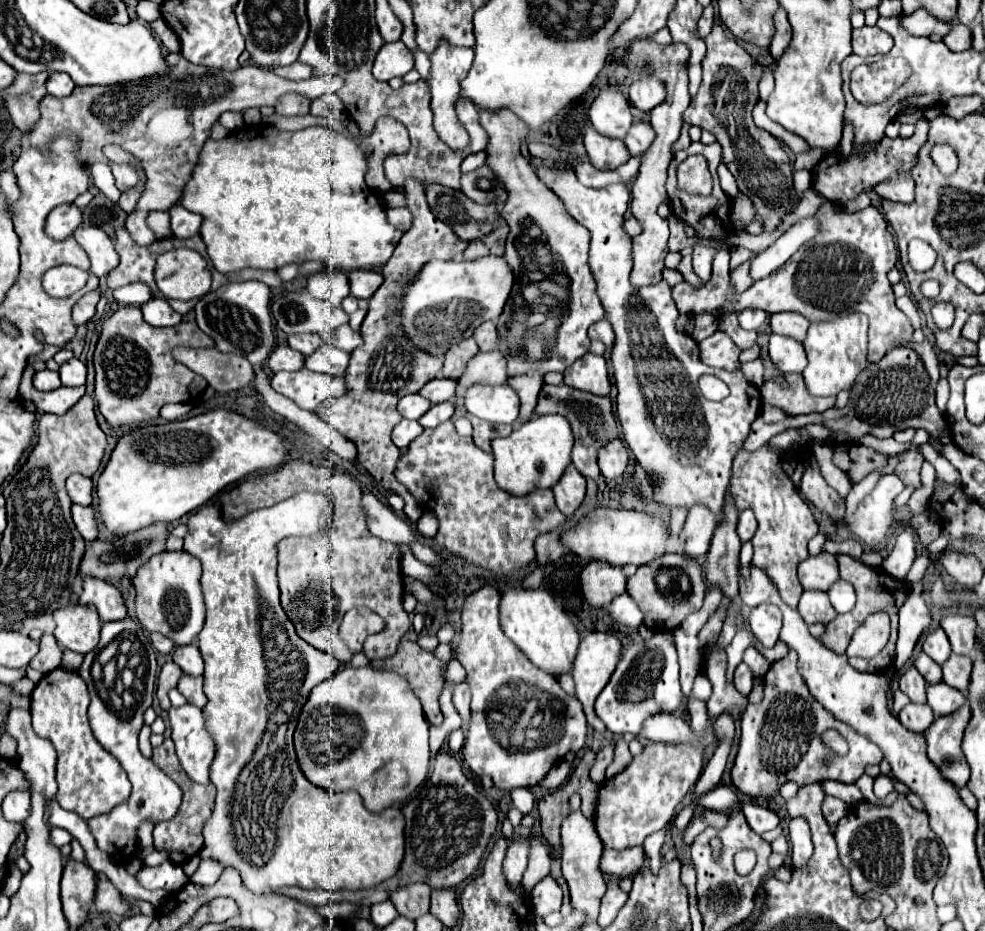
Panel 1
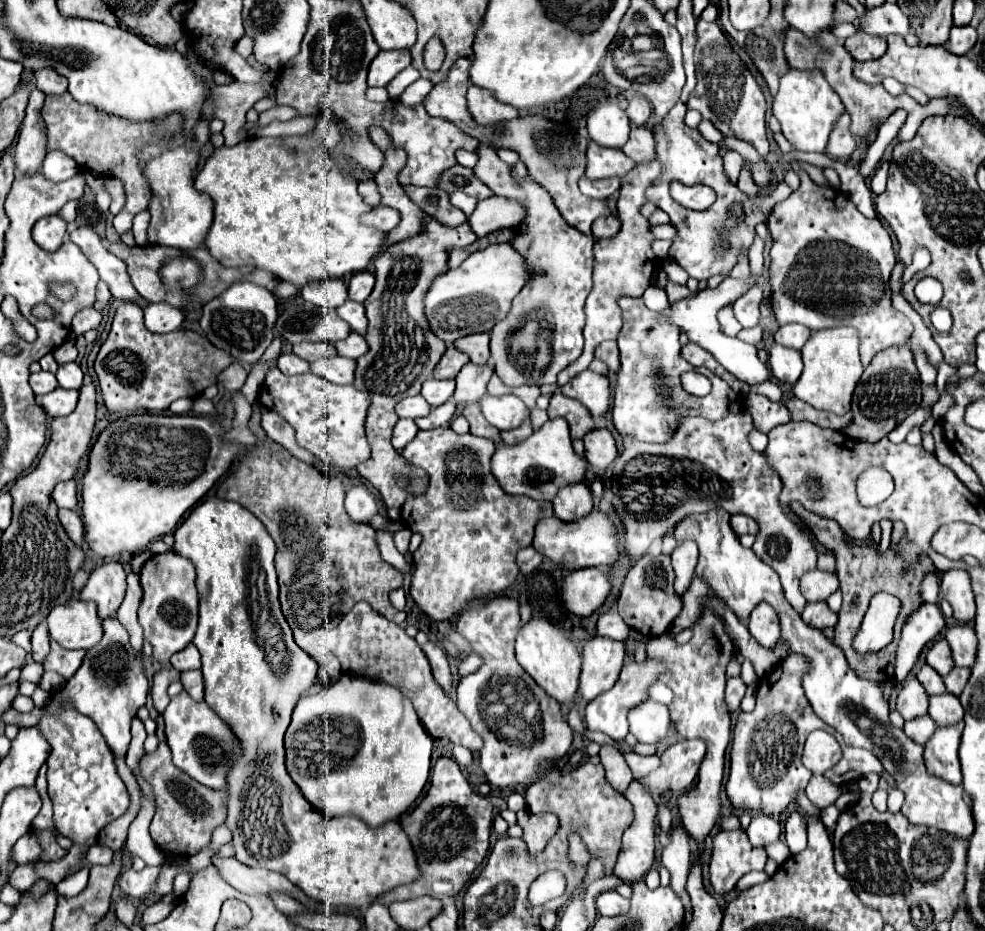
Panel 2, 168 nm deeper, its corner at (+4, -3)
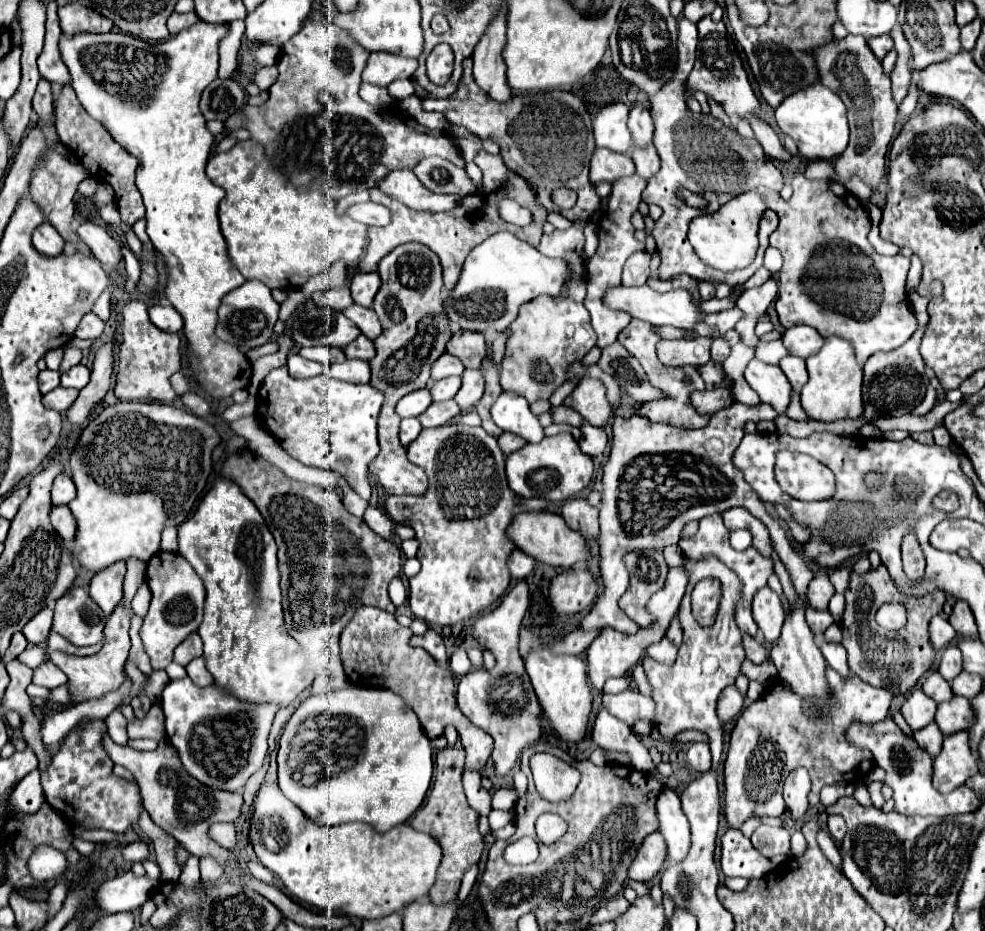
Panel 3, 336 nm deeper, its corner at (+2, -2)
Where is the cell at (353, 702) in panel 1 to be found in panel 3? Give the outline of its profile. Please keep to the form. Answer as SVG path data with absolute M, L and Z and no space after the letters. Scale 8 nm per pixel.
M345 686L327 694L309 696L289 718L277 754L279 788L283 794L321 826L337 826L343 822L365 822L379 832L387 832L403 824L423 802L431 772L433 746L425 736L415 712L405 700L387 688Z

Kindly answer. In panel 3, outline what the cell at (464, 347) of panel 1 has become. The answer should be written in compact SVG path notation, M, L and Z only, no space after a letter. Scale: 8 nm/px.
M445 352L435 364L433 364L433 370L431 370L431 378L433 380L441 380L441 378L447 378L447 376L461 376L463 374L463 364L457 356L451 356L449 352Z

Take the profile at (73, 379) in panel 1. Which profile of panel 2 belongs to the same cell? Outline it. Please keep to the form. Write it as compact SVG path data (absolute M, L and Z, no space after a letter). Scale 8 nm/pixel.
M63 363L57 371L57 381L63 389L81 389L83 385L83 371L77 363Z

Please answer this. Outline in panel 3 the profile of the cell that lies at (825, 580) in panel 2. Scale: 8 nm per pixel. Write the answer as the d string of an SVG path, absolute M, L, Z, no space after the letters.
M819 572L811 582L809 582L809 592L807 592L807 600L811 608L817 610L825 610L829 604L829 598L835 594L835 588L827 576L827 572Z

